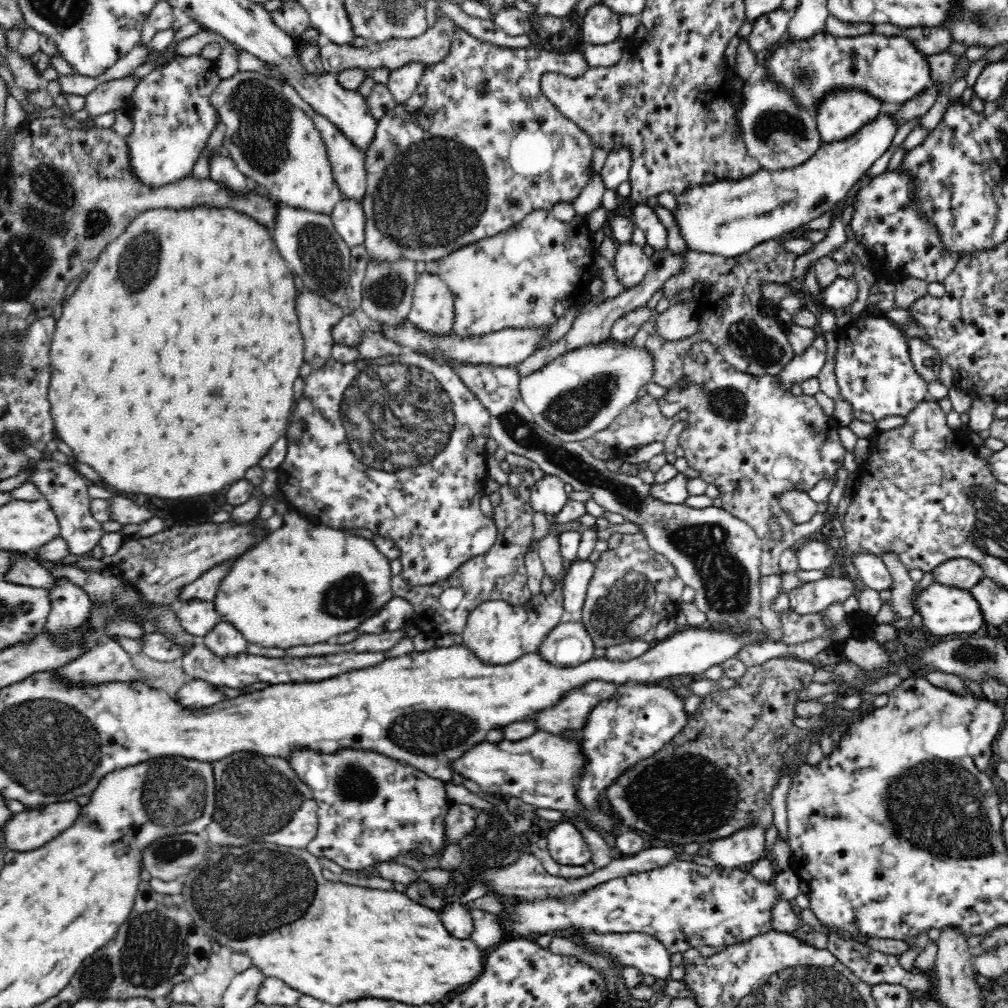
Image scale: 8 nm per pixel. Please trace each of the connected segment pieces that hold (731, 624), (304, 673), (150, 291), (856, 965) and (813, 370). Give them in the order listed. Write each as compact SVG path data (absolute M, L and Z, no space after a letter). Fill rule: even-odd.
M458 364L452 366L458 376L471 386L473 393L482 401L489 410L491 419L489 422L490 436L502 446L508 454L526 456L537 464L542 472L559 476L565 483L571 484L576 492L588 492L590 498L604 508L606 512L620 514L626 523L638 526L638 530L648 547L669 561L683 580L686 587L696 591L695 605L705 612L706 624L712 627L728 627L734 631L747 629L746 620L750 616L758 616L762 607L760 597L760 556L762 556L762 540L757 536L752 526L745 521L738 520L713 505L705 508L694 508L684 504L666 503L652 495L652 485L646 484L638 475L612 470L607 467L606 461L595 457L582 442L566 442L557 436L547 433L533 419L533 414L523 402L519 391L520 376L513 367L502 367L488 364Z
M197 641L188 650L187 654L181 656L182 671L184 675L193 680L203 680L214 686L228 686L228 688L244 688L254 682L267 682L268 684L278 684L287 682L302 681L319 681L340 676L348 670L356 668L366 668L384 662L383 652L344 652L345 654L324 656L324 657L307 657L307 658L267 658L266 656L252 656L252 654L240 654L236 657L226 659L218 658L210 652L209 648Z
M196 206L188 210L160 208L142 212L136 220L132 220L126 232L110 242L102 256L98 256L86 280L82 280L82 284L78 284L67 298L62 316L55 324L49 350L47 397L58 440L70 448L77 462L93 468L103 484L115 488L115 493L123 491L154 498L192 498L214 494L224 486L244 479L246 470L256 466L272 444L287 434L294 406L292 384L300 376L298 372L304 362L304 346L294 312L296 286L292 282L292 271L286 268L286 264L283 256L278 254L275 241L270 239L266 226L229 208Z
M829 934L827 942L828 950L832 951L842 964L850 968L858 978L872 985L876 983L900 983L902 986L909 988L911 991L922 990L930 993L933 991L934 982L932 972L908 971L900 964L900 957L897 954L884 954L873 948L868 948L861 942L852 942L844 940L839 936Z
M818 330L810 348L802 356L794 357L790 364L778 374L780 375L780 381L782 381L782 387L790 391L789 384L792 380L801 384L807 378L817 377L826 364L826 352L828 352L826 337L822 337Z

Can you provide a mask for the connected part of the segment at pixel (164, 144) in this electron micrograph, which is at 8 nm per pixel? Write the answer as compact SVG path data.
M201 56L181 58L152 70L141 78L128 98L132 109L132 129L125 136L128 149L130 175L146 189L160 189L187 178L216 121L216 109L211 106L211 96L221 84L216 63Z

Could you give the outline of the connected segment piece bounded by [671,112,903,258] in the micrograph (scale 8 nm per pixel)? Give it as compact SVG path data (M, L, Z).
M880 112L876 120L866 124L860 131L838 142L824 142L820 150L804 164L790 170L758 170L740 181L723 181L710 185L686 188L674 195L675 207L671 210L677 234L688 249L694 252L726 256L728 258L748 252L755 244L778 239L781 234L803 228L812 220L833 212L836 204L844 200L848 190L886 150L892 146L901 122L897 114Z

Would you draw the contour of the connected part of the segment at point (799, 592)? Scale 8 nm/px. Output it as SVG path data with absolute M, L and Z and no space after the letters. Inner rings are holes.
M849 576L812 580L788 592L789 607L802 614L824 611L834 602L844 603L849 595L857 594L859 588L858 581Z

